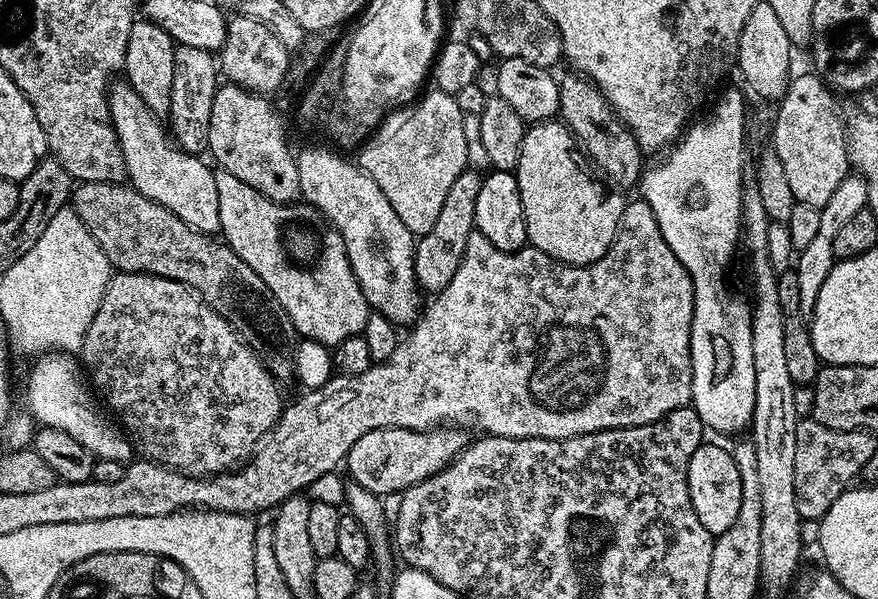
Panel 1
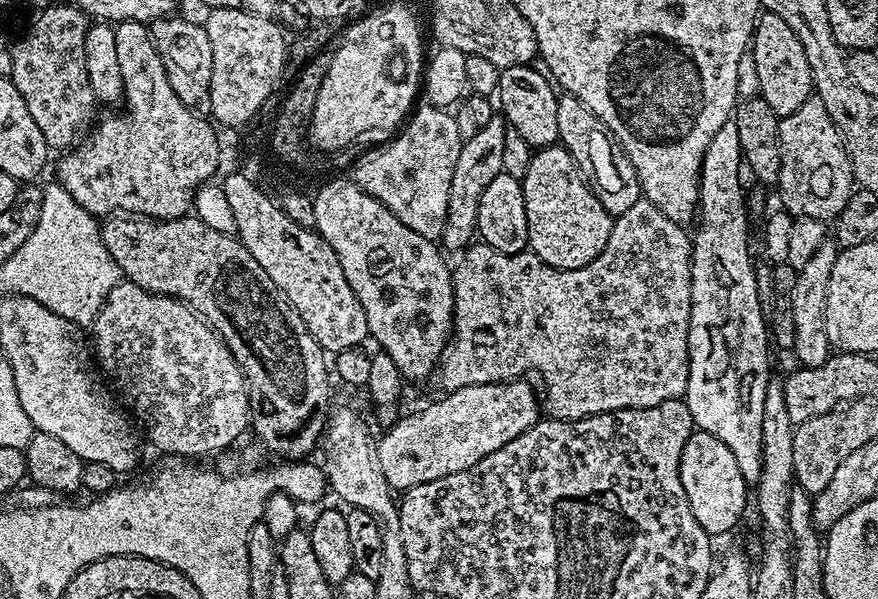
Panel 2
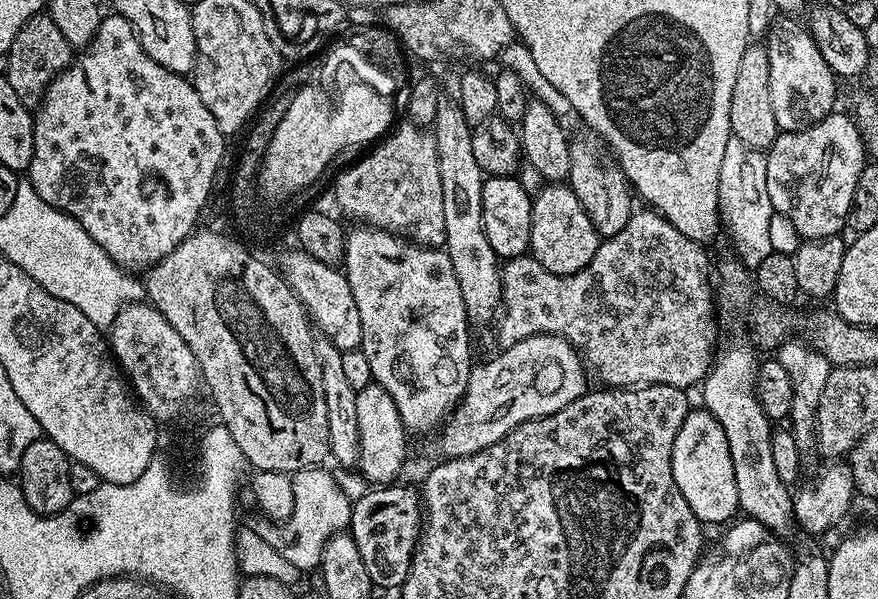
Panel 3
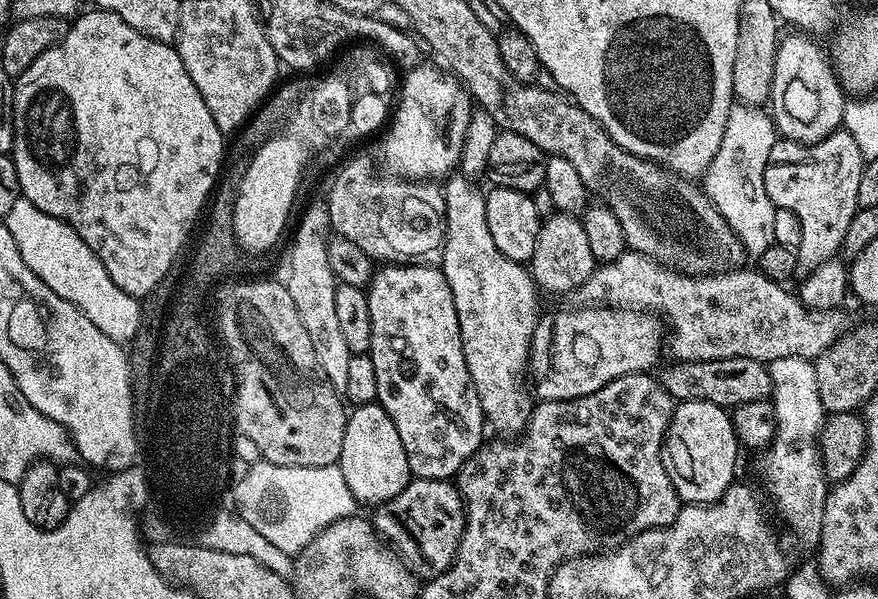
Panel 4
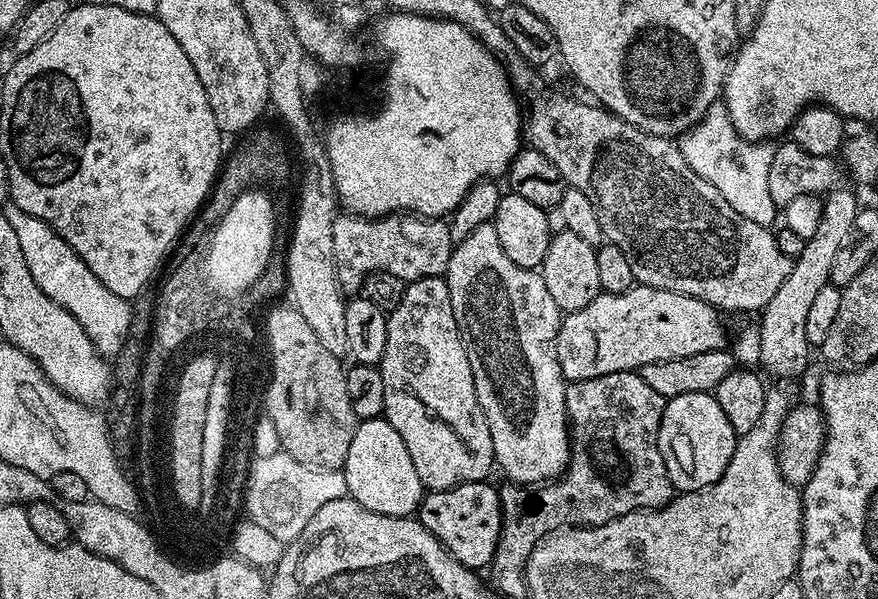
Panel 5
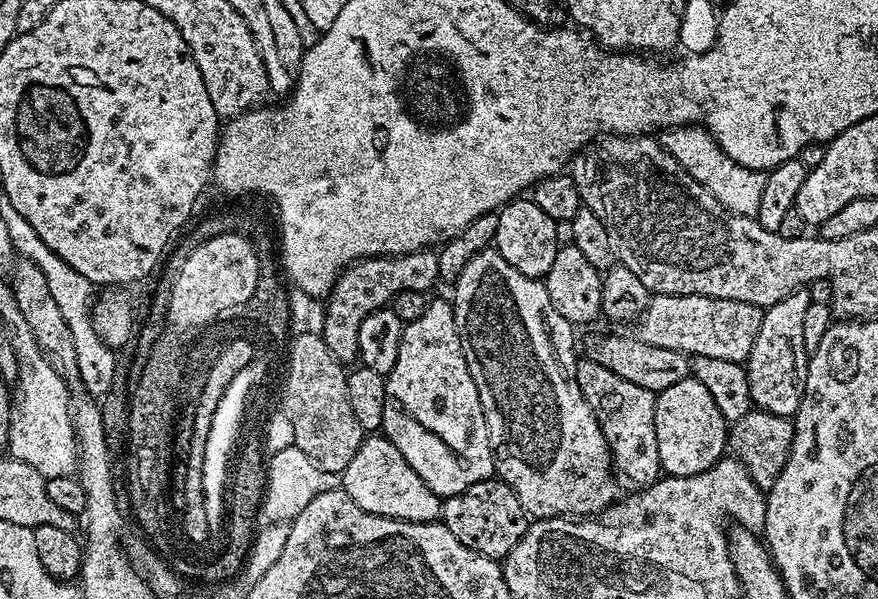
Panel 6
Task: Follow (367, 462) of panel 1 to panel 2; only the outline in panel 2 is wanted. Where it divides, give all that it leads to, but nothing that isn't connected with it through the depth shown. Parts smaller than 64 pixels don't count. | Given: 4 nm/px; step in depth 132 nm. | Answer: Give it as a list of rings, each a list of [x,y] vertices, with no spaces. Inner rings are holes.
[[[517,378],[505,380],[503,384],[462,386],[387,425],[376,449],[389,488],[407,490],[422,486],[422,482],[446,478],[446,474],[458,474],[458,470],[470,470],[470,466],[482,462],[486,454],[494,454],[494,450],[531,428],[541,419],[542,404],[537,389],[535,392],[526,381]]]

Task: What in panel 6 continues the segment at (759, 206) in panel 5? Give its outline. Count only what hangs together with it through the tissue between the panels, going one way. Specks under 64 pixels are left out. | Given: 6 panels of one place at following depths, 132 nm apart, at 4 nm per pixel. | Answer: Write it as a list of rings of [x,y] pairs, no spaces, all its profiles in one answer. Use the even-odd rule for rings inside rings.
[[[680,124],[676,128],[666,128],[659,133],[658,139],[660,145],[676,159],[678,166],[682,166],[694,182],[702,182],[702,186],[706,186],[706,190],[710,190],[710,194],[714,194],[726,210],[739,216],[755,217],[766,186],[764,172],[738,166],[738,162],[734,162],[734,158],[730,158],[730,154],[726,154],[726,150],[722,150],[722,146],[718,146],[718,142],[702,126]]]

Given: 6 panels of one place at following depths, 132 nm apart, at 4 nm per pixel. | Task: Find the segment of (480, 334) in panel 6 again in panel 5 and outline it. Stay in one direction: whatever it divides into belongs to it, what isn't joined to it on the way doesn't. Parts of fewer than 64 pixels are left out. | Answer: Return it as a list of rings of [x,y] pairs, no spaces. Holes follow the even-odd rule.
[[[495,223],[478,226],[468,238],[455,245],[450,258],[450,266],[446,273],[450,302],[454,306],[454,318],[460,331],[462,342],[466,346],[466,358],[470,358],[470,370],[474,374],[474,390],[478,394],[478,402],[486,414],[486,422],[490,426],[490,438],[494,442],[494,460],[502,471],[508,475],[507,479],[513,484],[521,486],[543,486],[564,474],[568,460],[572,457],[572,442],[570,439],[570,425],[568,411],[564,401],[566,381],[562,374],[562,366],[556,357],[556,335],[560,329],[562,313],[554,298],[550,298],[550,290],[546,290],[546,282],[539,271],[523,268],[510,258],[506,258],[506,250],[502,250],[502,242],[498,242],[498,230]]]

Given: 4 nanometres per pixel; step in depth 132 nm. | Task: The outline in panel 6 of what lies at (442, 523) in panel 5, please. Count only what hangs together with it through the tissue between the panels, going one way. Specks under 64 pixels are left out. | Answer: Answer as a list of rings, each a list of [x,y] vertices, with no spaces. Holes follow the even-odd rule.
[[[489,478],[462,490],[462,494],[447,497],[442,504],[442,523],[462,546],[500,562],[522,539],[530,517],[510,485],[499,478]]]

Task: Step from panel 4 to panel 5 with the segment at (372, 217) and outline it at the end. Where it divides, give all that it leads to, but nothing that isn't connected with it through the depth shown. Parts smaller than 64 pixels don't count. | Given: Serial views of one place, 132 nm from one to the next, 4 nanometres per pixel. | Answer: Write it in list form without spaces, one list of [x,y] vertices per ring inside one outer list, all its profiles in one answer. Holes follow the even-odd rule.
[[[340,214],[333,224],[333,262],[336,267],[336,281],[340,284],[341,293],[344,294],[359,293],[364,277],[371,272],[394,274],[394,278],[402,278],[405,282],[444,276],[450,266],[453,247],[448,225],[440,218],[425,218],[411,214],[393,214],[375,218]]]

